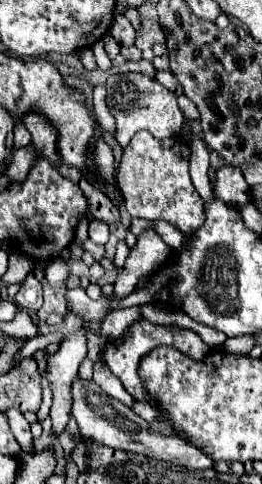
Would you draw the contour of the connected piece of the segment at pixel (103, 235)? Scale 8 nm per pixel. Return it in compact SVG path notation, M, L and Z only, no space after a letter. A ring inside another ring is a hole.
M91 219L89 221L89 239L97 245L105 245L109 239L109 227L101 219Z

